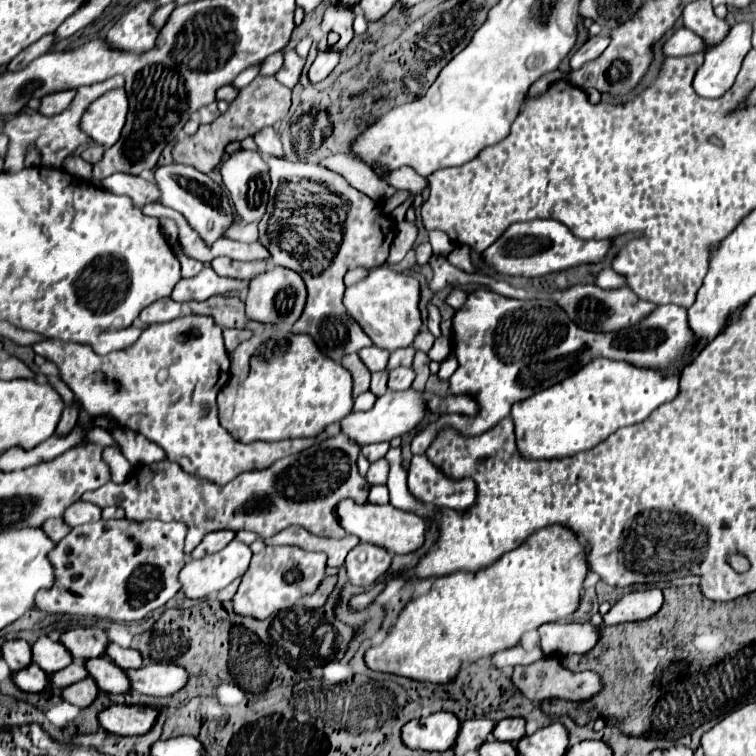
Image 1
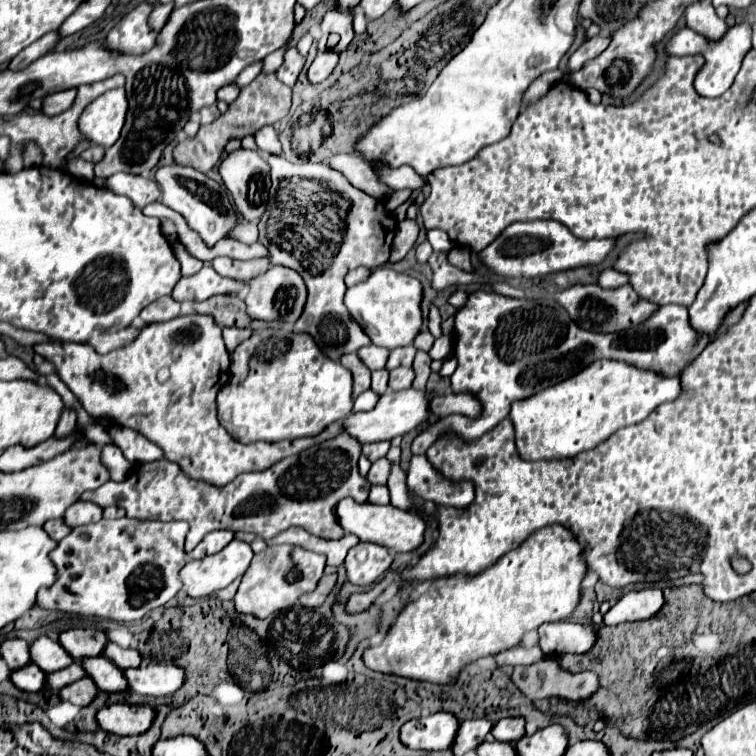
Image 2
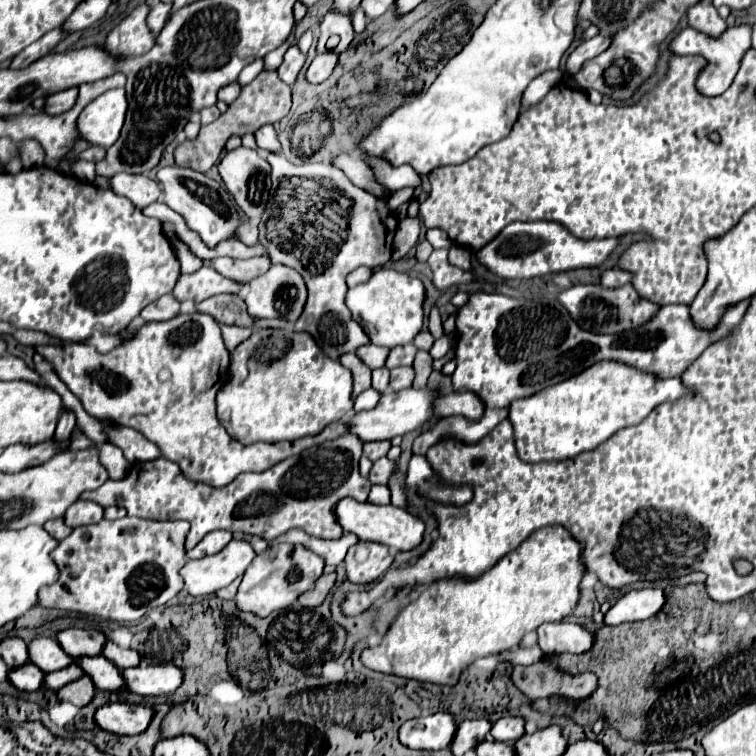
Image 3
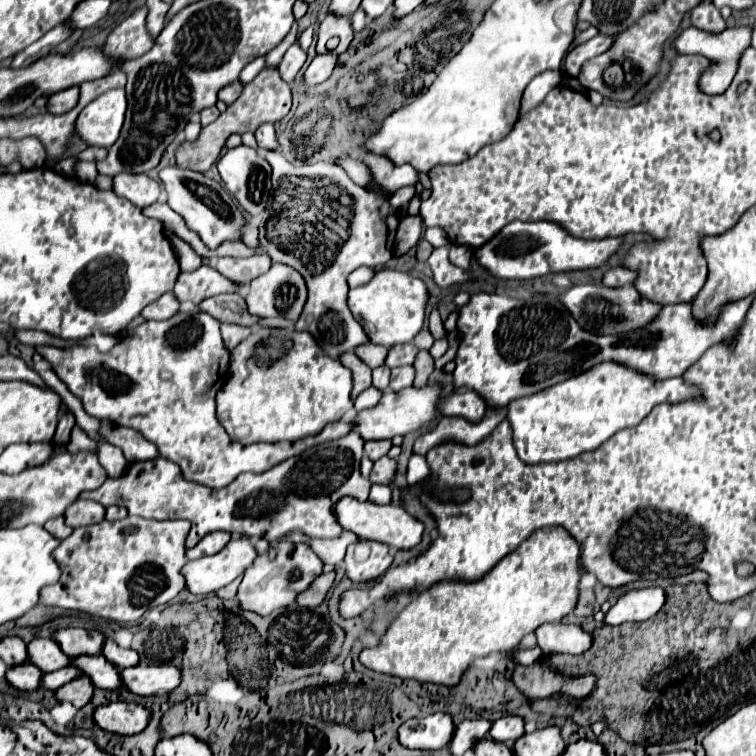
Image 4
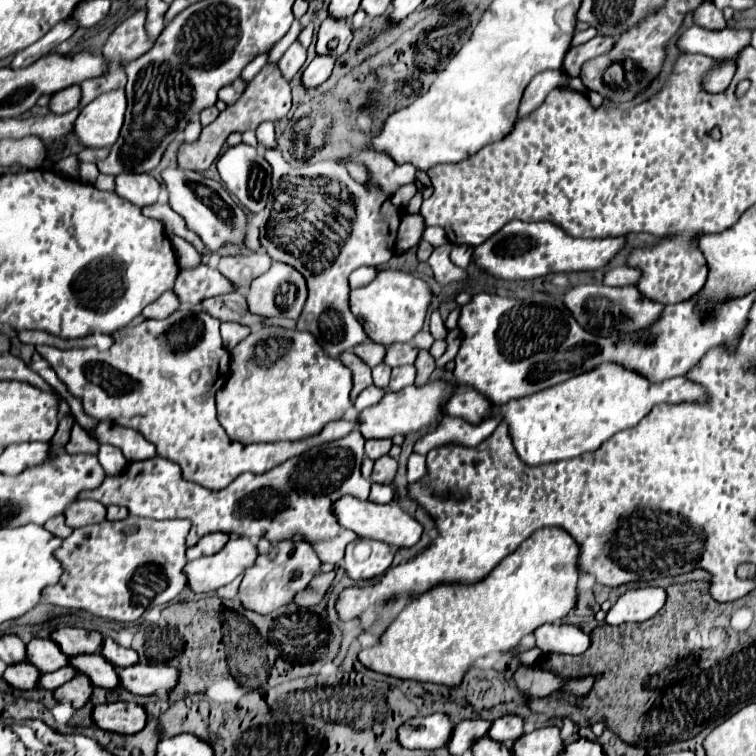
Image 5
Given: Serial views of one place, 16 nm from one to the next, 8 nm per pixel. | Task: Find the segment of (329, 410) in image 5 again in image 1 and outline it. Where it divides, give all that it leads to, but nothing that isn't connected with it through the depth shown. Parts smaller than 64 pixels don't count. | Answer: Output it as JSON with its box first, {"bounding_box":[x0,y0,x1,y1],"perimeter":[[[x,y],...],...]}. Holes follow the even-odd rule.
{"bounding_box":[218,330,352,442],"perimeter":[[[266,330],[264,334],[252,336],[230,354],[230,382],[222,388],[218,396],[220,422],[240,442],[314,438],[328,424],[340,422],[344,416],[348,416],[348,412],[352,412],[352,388],[350,372],[342,364],[324,356],[308,334]]]}

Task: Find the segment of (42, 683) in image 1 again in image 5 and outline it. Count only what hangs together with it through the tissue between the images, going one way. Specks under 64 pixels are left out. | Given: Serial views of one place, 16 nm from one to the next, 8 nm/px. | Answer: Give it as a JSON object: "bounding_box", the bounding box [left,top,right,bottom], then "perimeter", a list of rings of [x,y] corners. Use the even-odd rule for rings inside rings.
{"bounding_box":[4,662,42,690],"perimeter":[[[30,662],[16,664],[16,668],[6,668],[4,672],[4,680],[18,690],[34,690],[38,686],[40,676],[42,672]]]}

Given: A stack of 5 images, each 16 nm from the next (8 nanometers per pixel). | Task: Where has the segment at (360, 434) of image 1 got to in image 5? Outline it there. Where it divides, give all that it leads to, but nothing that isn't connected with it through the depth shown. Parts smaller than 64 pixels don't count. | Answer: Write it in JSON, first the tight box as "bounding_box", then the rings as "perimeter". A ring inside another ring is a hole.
{"bounding_box":[358,382,450,440],"perimeter":[[[428,382],[424,388],[416,388],[414,384],[400,390],[400,392],[392,392],[388,390],[382,400],[372,406],[366,408],[358,414],[358,432],[364,436],[364,440],[370,438],[394,438],[396,434],[408,434],[408,432],[418,432],[434,422],[438,422],[440,416],[440,406],[444,404],[444,400],[450,396],[450,390],[444,382]]]}

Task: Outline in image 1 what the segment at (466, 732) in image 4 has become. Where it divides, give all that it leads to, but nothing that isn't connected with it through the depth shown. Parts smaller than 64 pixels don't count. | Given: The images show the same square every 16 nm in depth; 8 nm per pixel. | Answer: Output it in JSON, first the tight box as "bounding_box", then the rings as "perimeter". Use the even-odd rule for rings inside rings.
{"bounding_box":[454,718,496,754],"perimeter":[[[486,718],[466,720],[466,722],[462,722],[460,736],[456,738],[454,746],[462,746],[464,754],[470,752],[470,750],[478,750],[480,744],[484,744],[488,740],[488,736],[494,730],[494,726],[496,726],[496,722],[494,720],[486,720]]]}

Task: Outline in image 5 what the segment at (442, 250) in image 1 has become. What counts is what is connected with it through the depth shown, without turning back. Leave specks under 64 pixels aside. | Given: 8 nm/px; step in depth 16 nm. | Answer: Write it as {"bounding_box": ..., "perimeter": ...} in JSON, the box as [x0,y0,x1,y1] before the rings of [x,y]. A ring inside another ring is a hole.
{"bounding_box":[422,226,449,247],"perimeter":[[[438,226],[426,227],[423,232],[422,239],[430,242],[434,247],[438,247],[449,242],[445,231]]]}

